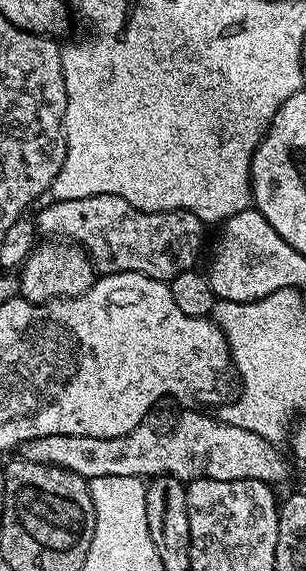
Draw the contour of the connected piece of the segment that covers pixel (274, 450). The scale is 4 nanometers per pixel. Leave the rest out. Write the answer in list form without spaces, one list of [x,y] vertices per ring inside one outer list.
[[[190,407],[174,421],[174,426],[171,427],[167,433],[161,433],[158,429],[153,429],[150,423],[143,423],[137,425],[132,431],[128,431],[128,435],[120,435],[119,437],[113,437],[112,439],[96,439],[92,435],[44,435],[40,439],[32,439],[31,441],[25,441],[23,445],[19,445],[16,453],[21,460],[31,461],[32,463],[44,463],[45,465],[55,465],[61,469],[67,469],[72,471],[76,475],[80,475],[84,478],[91,477],[103,477],[104,475],[128,475],[129,477],[141,477],[143,479],[149,479],[152,477],[161,477],[163,475],[167,477],[179,477],[183,483],[189,483],[196,479],[256,479],[257,481],[264,481],[267,485],[274,487],[277,486],[277,481],[282,481],[290,473],[290,465],[282,458],[282,453],[278,450],[279,446],[275,442],[264,439],[260,435],[256,435],[252,431],[244,431],[244,427],[232,427],[232,423],[224,423],[218,420],[217,416],[211,415],[210,417],[206,411],[199,411],[197,408]]]

